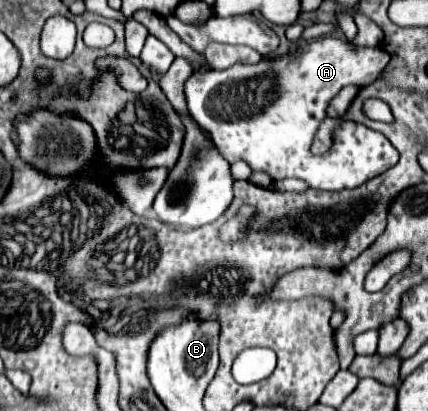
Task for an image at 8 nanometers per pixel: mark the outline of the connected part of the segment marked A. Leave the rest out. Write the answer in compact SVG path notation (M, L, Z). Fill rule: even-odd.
M320 38L296 48L294 52L276 58L262 58L258 64L252 66L234 64L226 70L196 70L184 84L186 102L194 120L214 138L214 144L228 162L234 164L238 160L244 160L252 166L252 170L264 170L274 180L300 178L316 190L353 189L390 170L398 162L398 150L390 144L390 140L384 134L366 128L364 124L348 120L342 122L334 132L334 146L326 154L312 155L310 146L314 134L318 132L318 126L328 116L326 108L330 100L348 84L362 86L374 82L388 62L390 54L382 48L362 48L336 38Z

